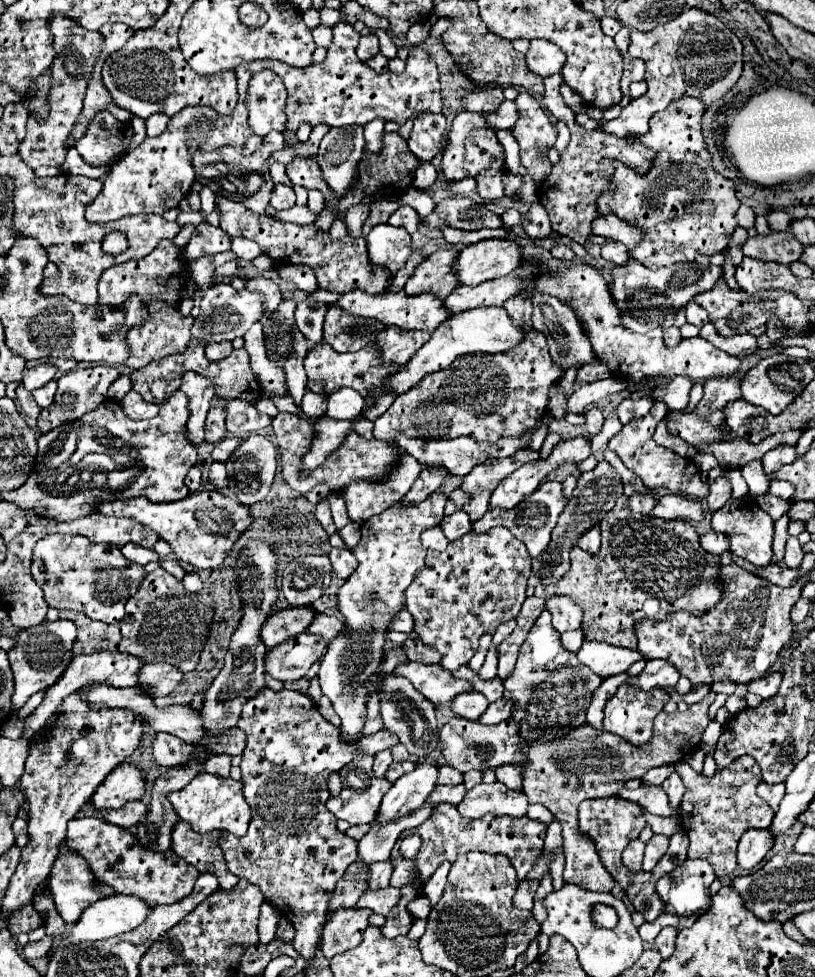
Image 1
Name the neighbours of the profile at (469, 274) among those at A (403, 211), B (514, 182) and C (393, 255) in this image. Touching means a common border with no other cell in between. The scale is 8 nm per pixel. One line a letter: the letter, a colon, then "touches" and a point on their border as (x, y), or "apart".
A: apart
B: apart
C: apart

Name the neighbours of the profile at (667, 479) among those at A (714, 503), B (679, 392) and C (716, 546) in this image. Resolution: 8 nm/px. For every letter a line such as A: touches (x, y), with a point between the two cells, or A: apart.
A: touches (708, 494)
B: touches (663, 404)
C: apart

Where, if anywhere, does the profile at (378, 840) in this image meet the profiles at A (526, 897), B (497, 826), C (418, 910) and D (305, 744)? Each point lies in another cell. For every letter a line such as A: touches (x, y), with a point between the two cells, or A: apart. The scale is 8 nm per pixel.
A: apart
B: touches (410, 828)
C: apart
D: touches (357, 850)

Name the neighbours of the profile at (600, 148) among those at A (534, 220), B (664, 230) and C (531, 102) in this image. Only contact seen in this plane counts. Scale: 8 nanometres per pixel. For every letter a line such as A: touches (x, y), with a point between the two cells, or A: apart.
A: touches (547, 213)
B: touches (626, 165)
C: touches (547, 175)

